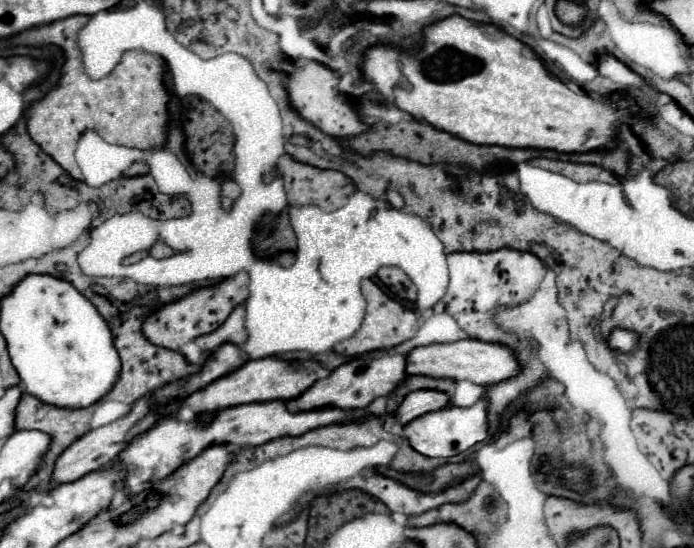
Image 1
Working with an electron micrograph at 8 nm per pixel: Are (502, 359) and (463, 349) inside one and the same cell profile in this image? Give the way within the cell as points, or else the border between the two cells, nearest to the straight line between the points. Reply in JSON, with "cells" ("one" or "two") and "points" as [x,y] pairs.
{"cells":"one","points":[[488,358],[472,351]]}

